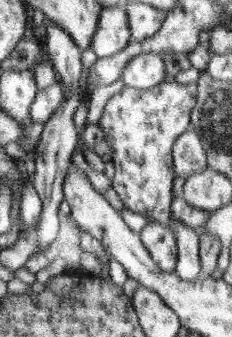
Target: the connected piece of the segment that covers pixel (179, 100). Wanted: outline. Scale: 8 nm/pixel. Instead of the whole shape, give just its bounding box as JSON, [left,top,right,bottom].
[100,82,197,225]

